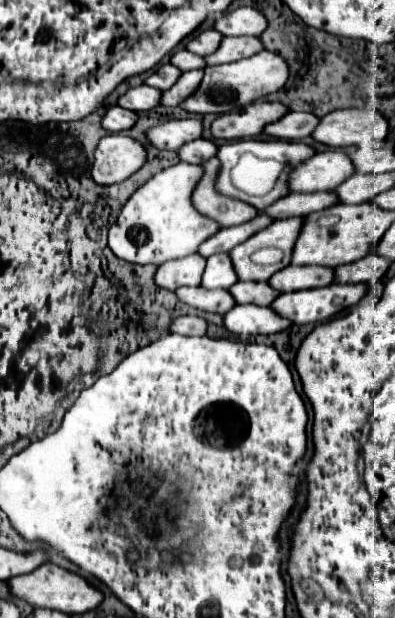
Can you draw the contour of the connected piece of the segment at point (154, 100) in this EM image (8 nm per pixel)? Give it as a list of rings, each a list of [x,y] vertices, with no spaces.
[[[142,84],[142,86],[136,86],[136,88],[128,88],[126,94],[122,94],[122,96],[118,98],[118,104],[120,104],[122,108],[134,110],[134,112],[150,110],[150,108],[158,106],[160,94],[162,94],[160,90]]]

